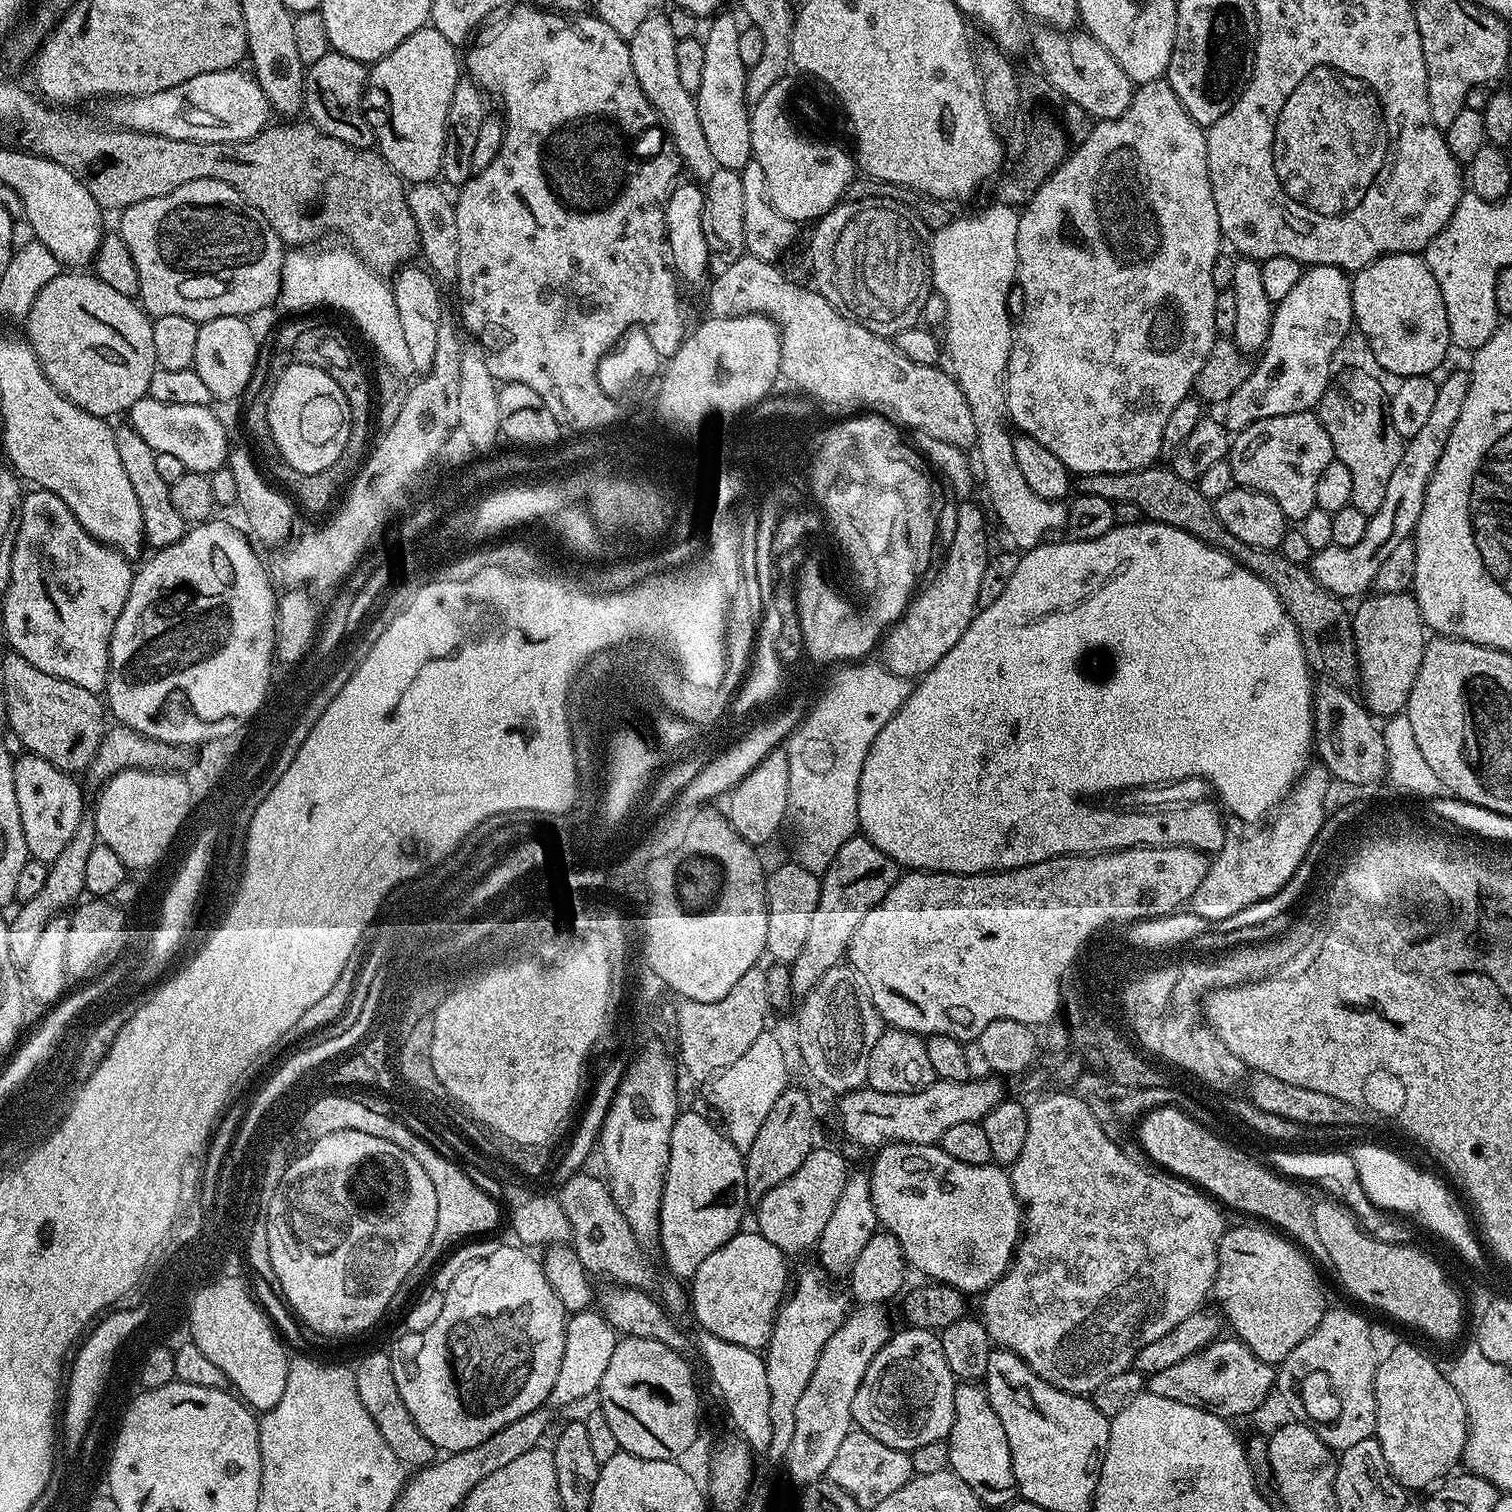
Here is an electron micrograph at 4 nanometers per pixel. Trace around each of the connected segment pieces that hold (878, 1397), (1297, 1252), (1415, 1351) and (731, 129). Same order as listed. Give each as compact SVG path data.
M909 1327L903 1331L893 1331L870 1362L854 1397L852 1419L859 1431L878 1438L878 1442L886 1442L886 1446L910 1454L918 1446L947 1440L954 1426L954 1390L958 1381L946 1362L946 1354L942 1354L940 1337L935 1331Z
M1271 1227L1232 1228L1225 1231L1218 1246L1218 1270L1216 1280L1212 1283L1211 1295L1216 1296L1215 1303L1222 1313L1223 1319L1233 1328L1235 1339L1250 1346L1262 1362L1279 1366L1322 1322L1326 1311L1324 1304L1324 1288L1320 1285L1320 1276L1316 1273L1317 1265L1291 1239L1277 1234Z
M1402 1342L1399 1346L1395 1347L1390 1354L1386 1354L1377 1363L1376 1366L1376 1431L1374 1438L1382 1446L1382 1454L1386 1458L1388 1468L1392 1472L1393 1478L1396 1479L1403 1486L1405 1490L1412 1490L1412 1488L1424 1488L1435 1485L1437 1482L1443 1481L1445 1477L1453 1471L1452 1468L1461 1463L1464 1447L1467 1446L1467 1438L1469 1431L1469 1421L1467 1418L1467 1408L1464 1405L1462 1398L1459 1397L1458 1390L1451 1385L1449 1377L1423 1352L1420 1348L1415 1348L1414 1345L1408 1344L1408 1342Z
M717 14L711 17L708 33L702 36L704 57L702 58L702 82L694 93L698 106L698 119L702 121L702 131L714 154L714 162L722 168L737 170L747 166L752 159L750 142L750 104L746 100L746 78L748 69L744 67L738 50L738 34L742 24L732 16Z

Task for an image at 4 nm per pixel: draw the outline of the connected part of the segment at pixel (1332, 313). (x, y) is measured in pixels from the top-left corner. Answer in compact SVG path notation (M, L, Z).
M1325 264L1305 267L1290 294L1286 294L1286 298L1275 305L1270 338L1263 352L1259 353L1252 375L1223 404L1224 427L1229 433L1235 434L1262 418L1315 409L1330 383L1328 367L1340 343L1353 328L1352 282L1349 273Z

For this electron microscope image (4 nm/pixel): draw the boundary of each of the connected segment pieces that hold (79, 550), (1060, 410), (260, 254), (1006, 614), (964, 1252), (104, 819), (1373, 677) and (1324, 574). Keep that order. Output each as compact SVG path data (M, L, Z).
M43 490L27 493L20 501L10 580L2 593L7 647L42 674L103 693L110 638L134 575L128 564L125 557L94 540L62 498Z
M1167 79L1151 80L1139 85L1133 91L1130 106L1121 116L1113 120L1102 120L1093 123L1093 125L1093 128L1088 132L1088 137L1077 148L1075 145L1069 151L1068 155L1064 157L1064 161L1049 174L1046 182L1042 182L1042 186L1038 186L1038 190L1033 194L1032 199L1023 205L1020 212L1018 242L1016 243L1018 246L1016 279L1018 281L1018 292L1024 295L1024 313L1021 314L1020 320L1018 316L1018 323L1014 328L1012 349L1008 359L1008 378L1006 381L1006 412L1012 415L1013 421L1011 420L1011 423L1013 425L1016 423L1020 427L1017 429L1023 435L1042 442L1042 446L1046 446L1046 450L1050 450L1050 454L1062 458L1062 462L1068 467L1069 473L1082 476L1089 476L1090 474L1118 474L1119 472L1129 472L1139 468L1150 468L1159 461L1156 459L1161 459L1162 430L1166 430L1166 421L1169 420L1174 406L1178 406L1178 402L1189 399L1198 378L1198 370L1202 370L1202 366L1206 362L1206 358L1218 338L1214 322L1214 304L1218 289L1214 284L1211 270L1214 269L1216 257L1221 255L1222 252L1222 248L1220 248L1222 237L1220 235L1220 223L1218 222L1218 206L1214 206L1214 194L1210 186L1210 174L1208 173L1208 163L1206 162L1206 132L1201 124L1194 122L1194 118L1190 118L1190 114L1182 106L1178 94L1174 94L1174 90L1168 85Z
M217 180L186 182L186 186L178 186L178 190L170 190L170 194L162 194L162 198L146 198L146 202L134 202L134 206L123 209L119 216L118 234L122 238L122 242L126 242L130 258L134 260L134 266L138 270L138 286L140 287L138 300L149 317L182 314L197 322L223 316L252 318L255 312L260 312L263 308L268 308L271 304L275 305L279 301L285 245L278 238L278 234L274 234L274 230L268 225L266 218L262 218L262 214L258 210L254 210L254 206L247 204L238 194L238 190L234 190L234 186L226 186L226 182Z
M1141 522L1139 524L1122 524L1111 528L1102 538L1097 540L1074 540L1064 538L1061 544L1045 542L1027 549L1021 555L1014 574L1002 593L1002 598L994 601L994 606L986 606L977 611L976 617L970 622L966 634L958 638L954 650L938 662L913 687L910 698L882 726L878 738L870 746L866 754L866 762L862 766L862 778L858 786L858 818L859 831L882 854L886 854L894 863L904 870L919 870L922 872L957 872L960 876L978 876L985 872L1009 872L1011 868L1021 868L1049 860L1055 856L1074 856L1077 854L1095 854L1097 852L1117 852L1123 848L1162 848L1165 846L1183 846L1195 848L1205 854L1215 854L1223 846L1226 833L1220 825L1220 812L1216 809L1216 796L1224 800L1230 811L1246 823L1252 824L1267 817L1273 810L1279 809L1284 797L1292 791L1297 780L1304 775L1314 756L1314 729L1312 727L1312 690L1314 687L1314 673L1308 662L1308 655L1304 653L1304 643L1300 640L1300 631L1294 626L1290 614L1282 606L1278 594L1258 574L1246 570L1232 556L1227 556L1222 550L1212 548L1206 542L1194 538L1194 534L1186 534L1186 530L1178 530L1174 526Z
M887 1143L883 1145L875 1153L876 1161L870 1167L869 1186L870 1194L873 1198L873 1206L876 1211L879 1223L883 1225L887 1231L891 1232L894 1238L898 1238L898 1242L904 1251L905 1261L909 1265L912 1264L920 1272L925 1272L927 1279L932 1282L949 1284L954 1286L959 1292L971 1294L983 1294L987 1292L990 1285L998 1282L998 1278L1004 1276L1004 1271L1012 1264L1012 1258L1016 1254L1016 1249L1022 1239L1022 1225L1024 1223L1024 1214L1020 1199L1014 1194L1012 1189L1011 1175L1001 1165L993 1162L990 1164L967 1164L966 1162L958 1162L958 1158L950 1158L950 1154L946 1154L936 1144L894 1144Z
M127 768L104 781L99 789L100 797L96 800L96 835L99 843L122 858L125 869L151 864L163 851L180 817L190 809L182 785L184 779L176 770Z
M1411 591L1376 592L1368 594L1359 601L1360 604L1351 613L1352 633L1356 643L1356 657L1360 667L1359 691L1364 691L1362 703L1373 717L1391 718L1403 713L1408 707L1408 695L1414 686L1414 678L1418 674L1418 666L1422 666L1422 654L1426 643L1426 625L1418 610L1418 602Z
M1467 371L1452 372L1445 380L1439 381L1438 399L1430 409L1430 418L1422 425L1422 430L1405 443L1402 458L1398 458L1398 466L1394 474L1390 474L1390 482L1386 486L1386 502L1382 502L1382 510L1369 516L1362 542L1349 548L1333 546L1313 555L1311 574L1326 590L1341 598L1363 597L1375 585L1378 569L1398 547L1398 542L1409 539L1415 533L1428 480L1438 466L1438 458L1442 458L1442 450L1450 438L1450 430L1454 430L1454 422L1458 422L1458 414L1462 414L1462 402L1466 402L1467 393Z

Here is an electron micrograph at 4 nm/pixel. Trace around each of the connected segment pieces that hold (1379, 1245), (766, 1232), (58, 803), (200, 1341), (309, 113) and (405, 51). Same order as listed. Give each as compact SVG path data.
M1324 1198L1321 1204L1312 1204L1312 1217L1314 1218L1314 1230L1318 1230L1318 1239L1322 1246L1326 1246L1328 1255L1327 1263L1332 1264L1340 1284L1356 1300L1425 1332L1432 1340L1452 1340L1460 1332L1460 1323L1465 1323L1466 1308L1460 1305L1460 1296L1452 1289L1446 1273L1440 1269L1440 1264L1432 1256L1419 1252L1416 1248L1407 1248L1407 1243L1391 1244L1390 1242L1378 1242L1368 1232L1361 1228L1352 1212L1343 1204L1332 1198Z
M814 1147L794 1174L779 1182L755 1205L755 1227L764 1235L766 1242L774 1242L774 1246L778 1246L778 1250L785 1254L815 1249L841 1197L849 1173L850 1166L844 1161L842 1153L832 1148Z
M31 754L15 757L14 798L18 798L18 814L22 822L22 834L26 838L29 857L33 860L50 862L62 854L66 842L80 825L80 788L75 775L54 767L46 758Z
M219 1284L196 1299L196 1309L192 1307L191 1315L189 1324L196 1331L191 1343L196 1344L214 1366L222 1369L239 1399L260 1414L278 1406L286 1391L290 1352L276 1337L269 1313L263 1308L252 1308L252 1299L244 1296L244 1287L240 1284Z
M329 50L318 62L307 65L304 78L304 106L306 116L316 127L321 128L330 138L346 142L355 148L372 148L374 128L364 121L360 103L364 100L366 88L366 68L359 60L343 56L340 52Z
M431 26L419 28L410 38L398 42L390 54L375 61L370 68L370 84L381 88L388 95L388 112L392 115L392 128L379 129L378 151L401 180L409 185L431 184L440 176L442 166L442 146L446 142L446 110L450 110L450 98L454 94L454 86L462 79L462 60L456 57L457 45L438 34Z

